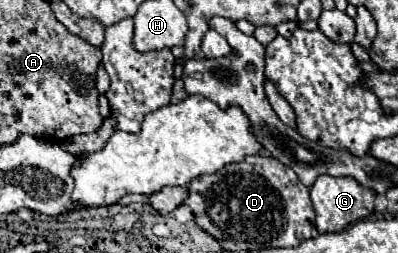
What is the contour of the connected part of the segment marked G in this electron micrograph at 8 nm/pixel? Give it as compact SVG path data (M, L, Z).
M320 175L316 183L310 189L312 205L316 211L316 229L320 233L338 233L346 229L348 225L356 223L358 219L366 219L374 213L374 199L376 191L360 185L352 177L332 177L332 175Z

